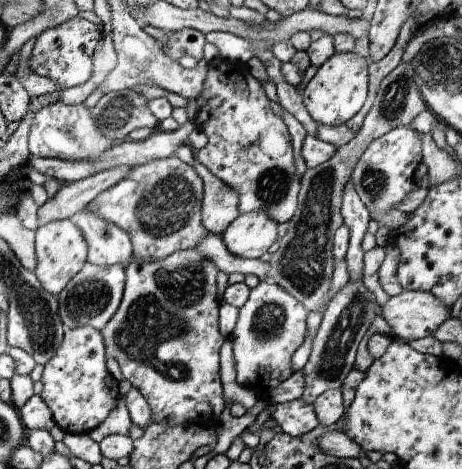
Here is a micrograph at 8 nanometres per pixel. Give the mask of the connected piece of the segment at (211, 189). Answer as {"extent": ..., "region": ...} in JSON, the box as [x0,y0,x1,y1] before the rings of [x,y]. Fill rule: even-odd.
{"extent":[194,161,240,237],"region":[[[200,161],[194,162],[195,170],[203,179],[202,220],[204,228],[221,237],[231,222],[240,214],[238,194],[226,182],[216,178]]]}

